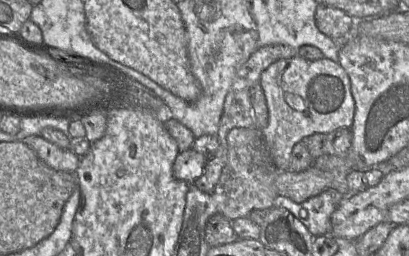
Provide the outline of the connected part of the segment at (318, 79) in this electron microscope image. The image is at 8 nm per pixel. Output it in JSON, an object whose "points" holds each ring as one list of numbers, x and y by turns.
{"points":[[295,55,273,62,260,76,260,85,269,111,267,126,261,130,264,142,278,171,287,171,292,149,315,133,329,133,338,128,351,128,355,100,348,74,331,59,310,61]]}

